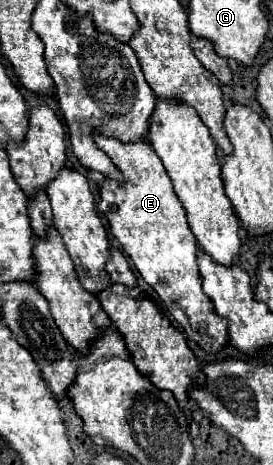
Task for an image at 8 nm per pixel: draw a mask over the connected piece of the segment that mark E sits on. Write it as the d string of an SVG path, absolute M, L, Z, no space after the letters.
M93 134L93 140L125 176L123 184L113 180L105 180L101 184L99 210L107 218L111 234L119 240L123 252L133 260L141 278L157 292L183 332L207 354L217 354L229 342L227 320L217 316L211 300L201 290L197 266L199 248L191 228L187 226L185 208L179 202L161 160L149 142L123 144L99 134Z

